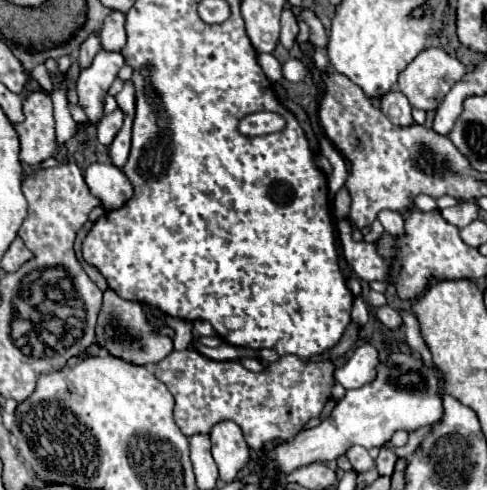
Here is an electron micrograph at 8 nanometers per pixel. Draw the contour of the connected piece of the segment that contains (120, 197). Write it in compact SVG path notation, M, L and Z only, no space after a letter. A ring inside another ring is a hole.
M93 163L85 171L85 181L105 209L119 209L133 195L133 185L127 175L113 163Z

